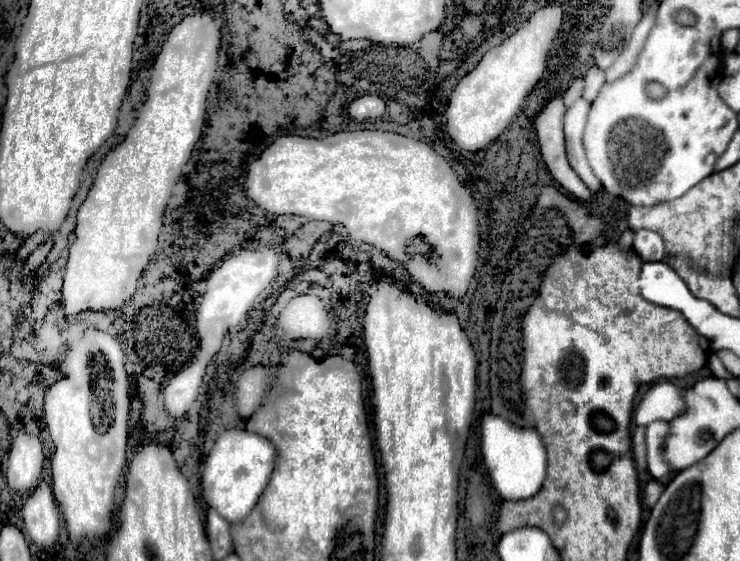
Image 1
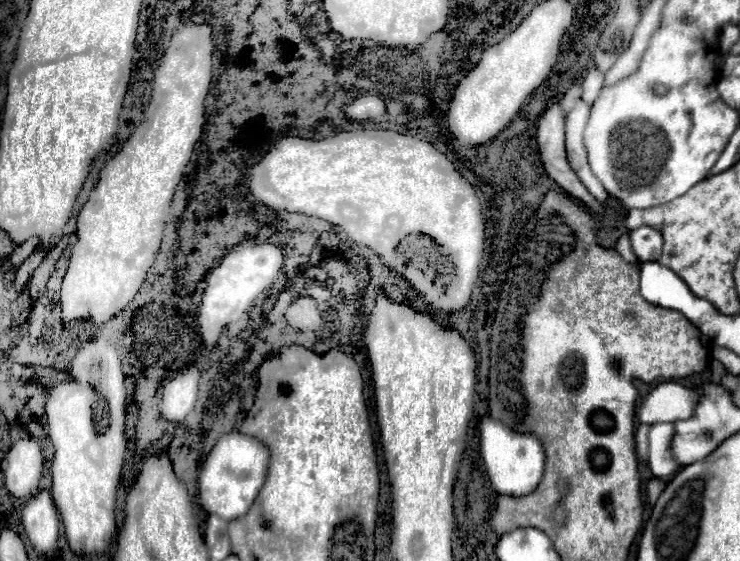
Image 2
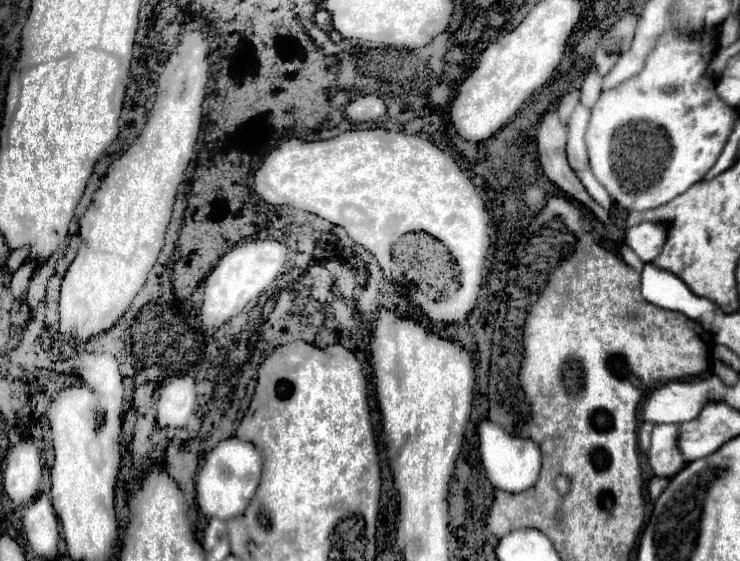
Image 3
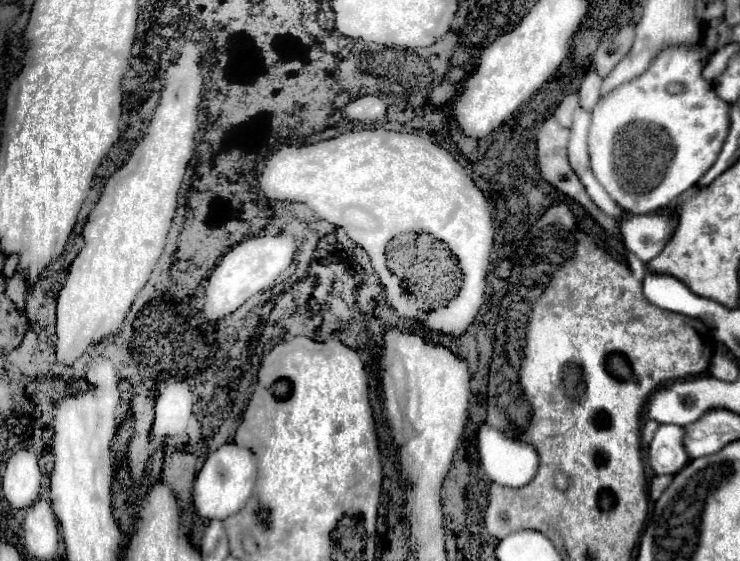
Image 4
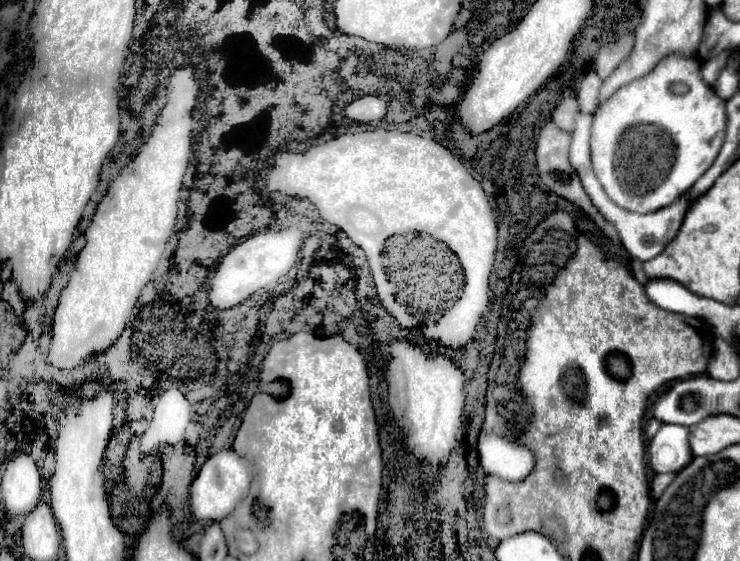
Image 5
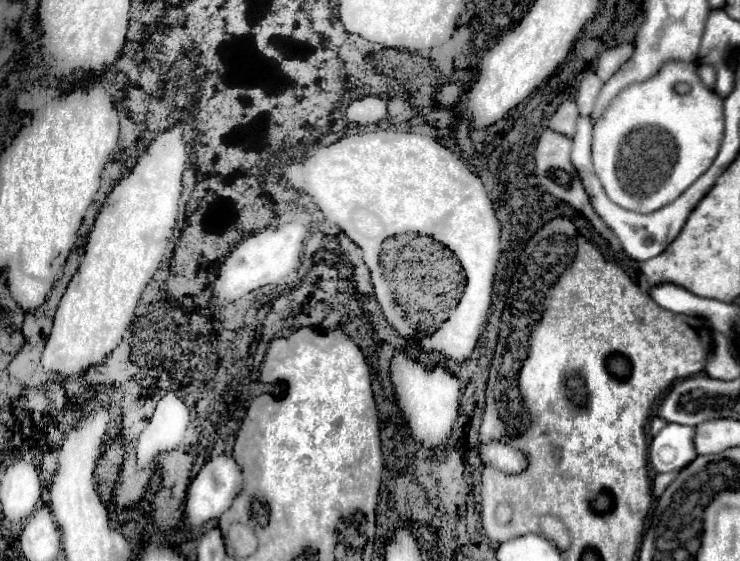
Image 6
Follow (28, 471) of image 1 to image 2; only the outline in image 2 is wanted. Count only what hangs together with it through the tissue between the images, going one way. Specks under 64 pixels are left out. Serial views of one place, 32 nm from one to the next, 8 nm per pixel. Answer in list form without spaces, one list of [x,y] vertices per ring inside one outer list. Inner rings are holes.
[[[20,434],[18,440],[8,450],[8,466],[6,466],[6,488],[20,490],[12,492],[20,502],[26,502],[30,496],[34,496],[34,490],[40,486],[42,478],[42,448],[38,440],[32,434]]]

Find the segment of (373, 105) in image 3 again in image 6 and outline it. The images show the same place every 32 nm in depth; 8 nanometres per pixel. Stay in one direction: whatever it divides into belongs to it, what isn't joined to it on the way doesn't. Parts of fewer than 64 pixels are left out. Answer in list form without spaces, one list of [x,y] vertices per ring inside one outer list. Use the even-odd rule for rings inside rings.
[[[364,96],[362,100],[354,100],[348,108],[346,108],[346,120],[350,124],[378,124],[386,118],[386,102],[374,96]]]

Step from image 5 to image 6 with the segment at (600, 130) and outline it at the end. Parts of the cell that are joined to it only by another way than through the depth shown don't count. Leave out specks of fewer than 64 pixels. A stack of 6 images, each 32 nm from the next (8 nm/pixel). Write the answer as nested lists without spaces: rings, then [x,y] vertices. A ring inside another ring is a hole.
[[[666,62],[660,72],[644,82],[626,86],[602,112],[592,130],[592,164],[606,194],[618,206],[650,214],[674,202],[714,162],[724,136],[724,100],[708,90],[698,78],[696,62]],[[674,84],[688,84],[688,94],[676,94]]]

